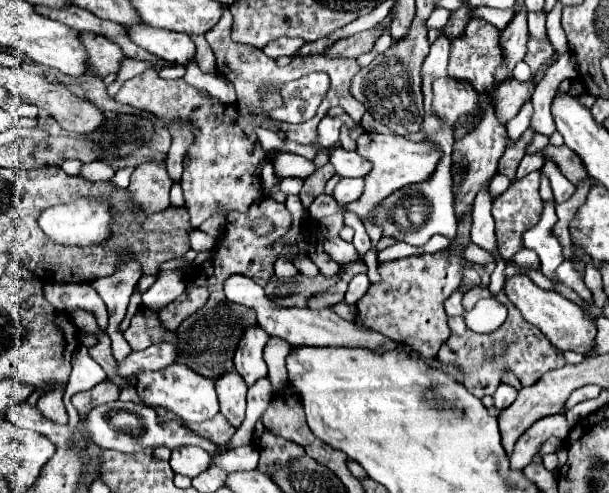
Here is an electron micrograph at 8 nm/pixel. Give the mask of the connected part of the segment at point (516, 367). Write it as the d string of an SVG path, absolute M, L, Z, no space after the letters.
M504 290L498 294L498 300L504 302L508 308L508 318L502 324L502 328L498 328L492 334L474 334L466 328L464 316L448 318L450 338L442 344L442 348L438 352L440 362L456 364L466 370L466 384L464 386L470 394L474 394L478 398L482 398L486 394L494 394L504 370L510 370L512 374L516 374L516 378L522 382L522 386L532 386L542 374L546 374L554 368L562 368L566 364L562 350L558 350L538 328L530 326L530 322L524 324L524 316L506 298Z

